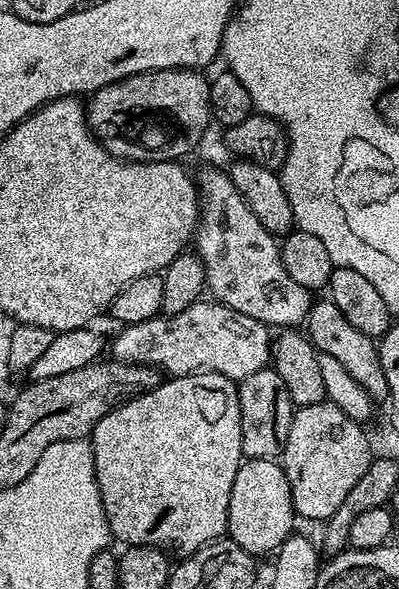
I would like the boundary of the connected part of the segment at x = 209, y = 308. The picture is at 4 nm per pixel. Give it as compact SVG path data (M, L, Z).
M199 299L178 314L151 317L146 323L125 325L119 331L121 333L110 341L110 353L112 349L111 356L115 360L128 365L151 365L172 377L221 373L238 383L246 379L246 375L254 375L254 371L262 371L270 365L269 326L215 299Z

